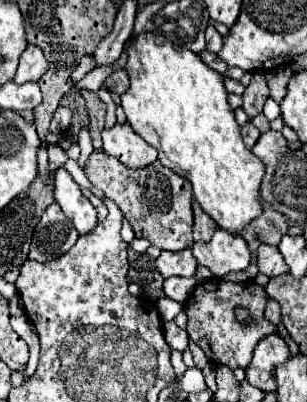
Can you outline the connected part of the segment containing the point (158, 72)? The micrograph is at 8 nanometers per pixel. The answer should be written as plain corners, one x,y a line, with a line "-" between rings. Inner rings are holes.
141,35
141,39
129,45
127,51
129,61
125,69
129,71
131,87
123,93
121,107
125,109
133,131
139,133
149,145
159,149
159,161
165,167
191,181
195,201
221,229
231,235
239,235
251,221
261,215
259,187
265,175
265,167
241,139
241,127
235,121
233,107
227,103
223,75
201,63
197,53
185,47
177,47
167,39
157,39
157,35

